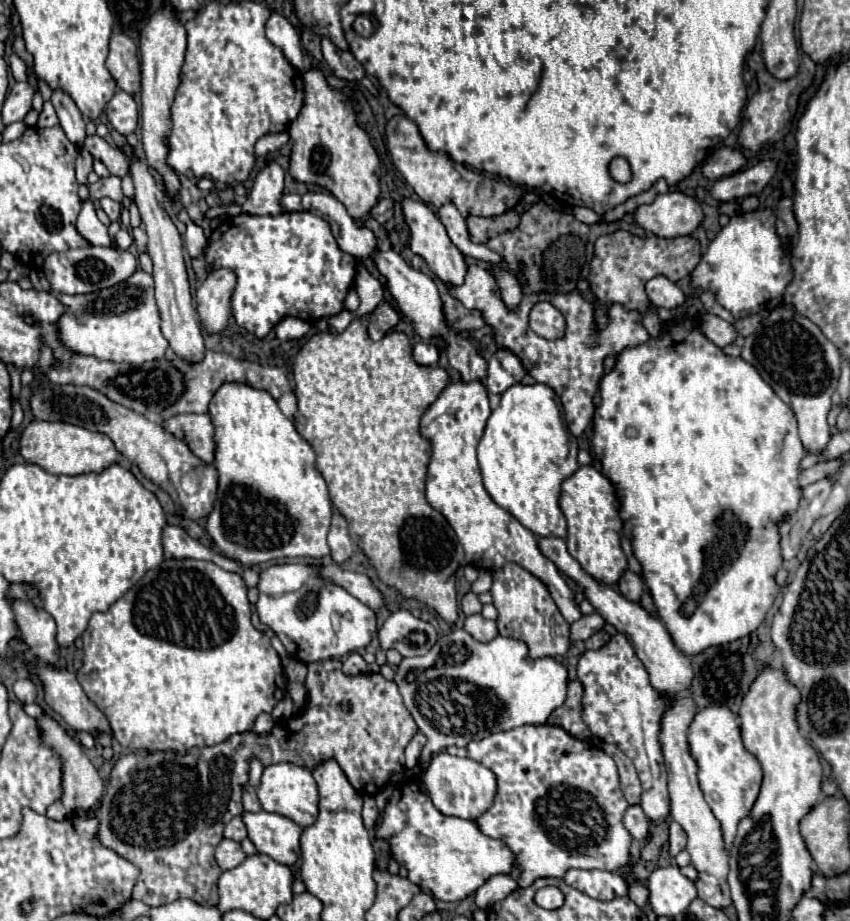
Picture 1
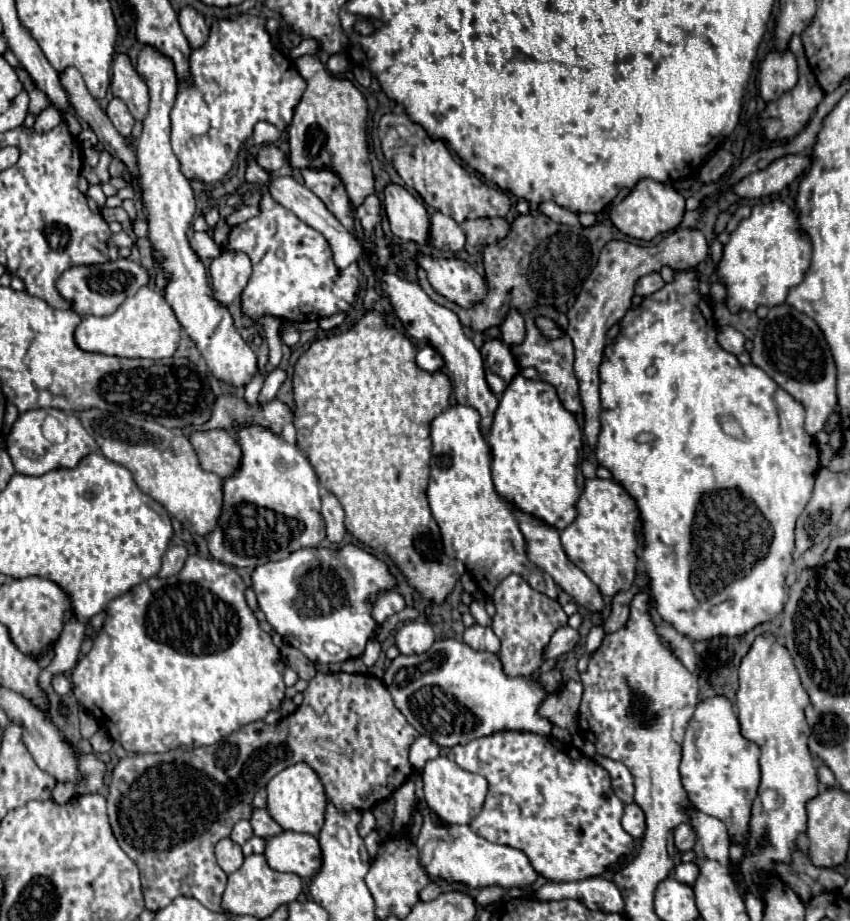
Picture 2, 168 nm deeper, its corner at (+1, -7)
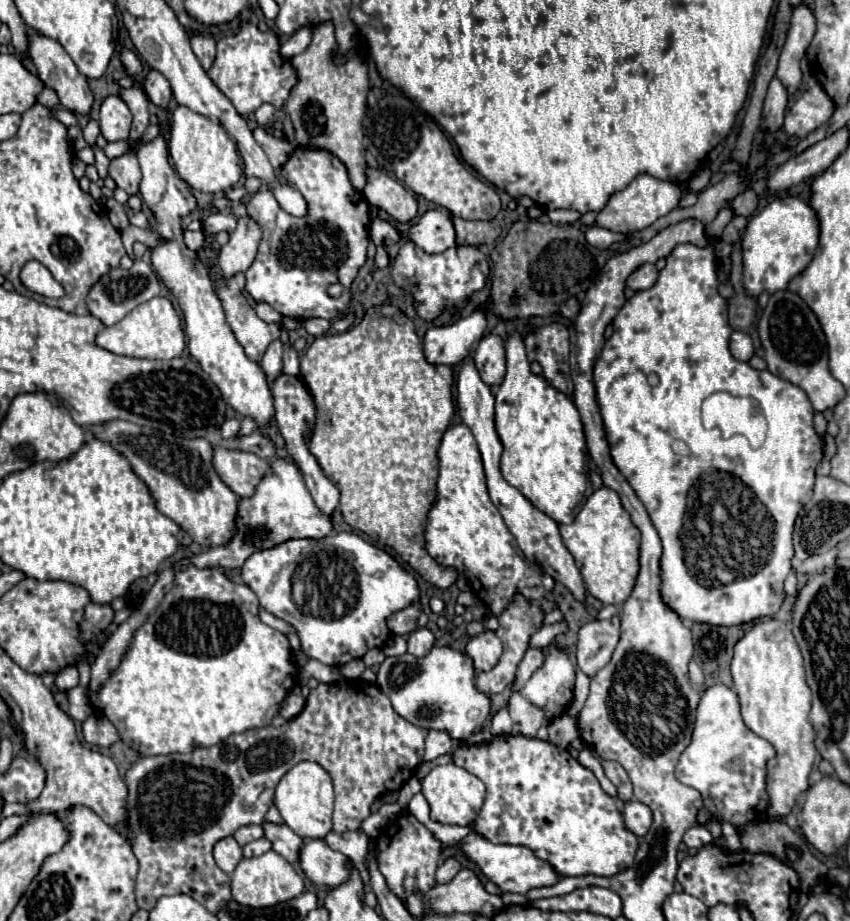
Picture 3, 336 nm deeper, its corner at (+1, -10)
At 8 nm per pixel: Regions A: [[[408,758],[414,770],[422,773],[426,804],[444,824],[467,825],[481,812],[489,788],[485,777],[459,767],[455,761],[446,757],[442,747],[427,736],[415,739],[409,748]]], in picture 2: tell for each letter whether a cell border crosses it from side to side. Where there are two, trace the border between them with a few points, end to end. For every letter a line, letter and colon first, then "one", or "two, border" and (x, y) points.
A: two, border (444, 752), (430, 759), (421, 771)

